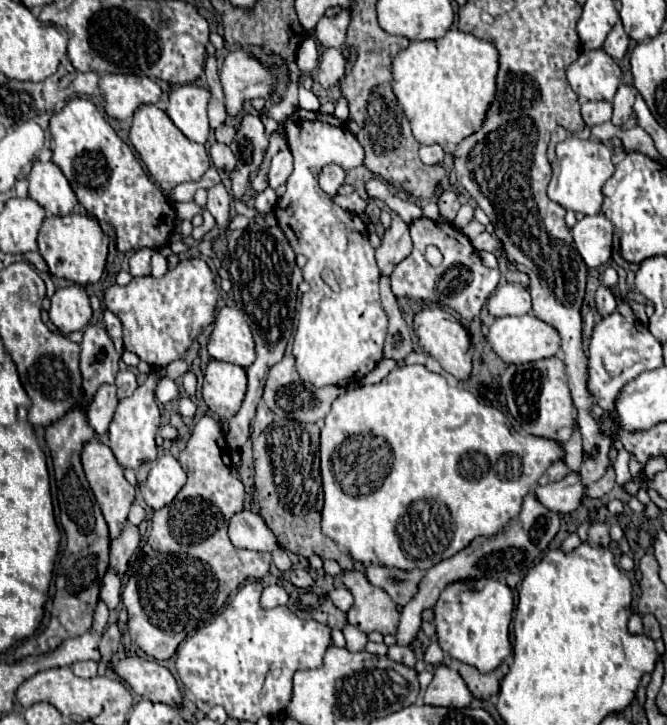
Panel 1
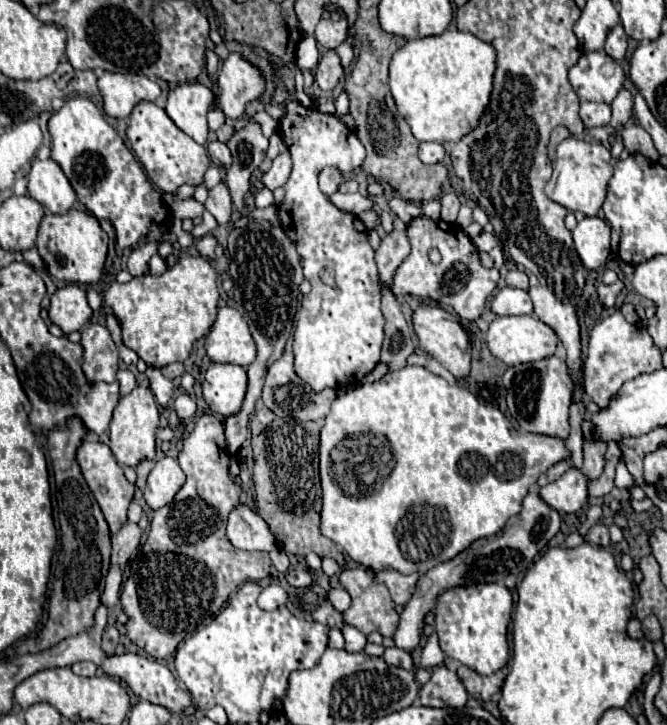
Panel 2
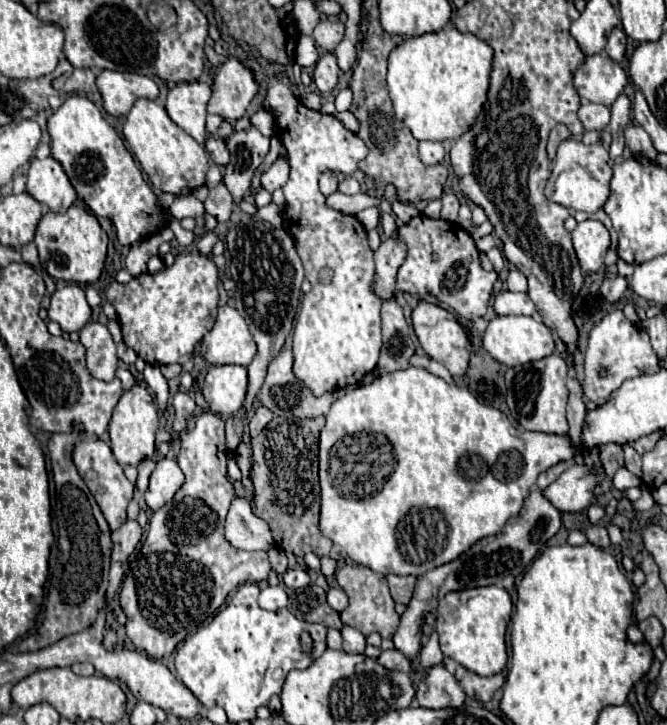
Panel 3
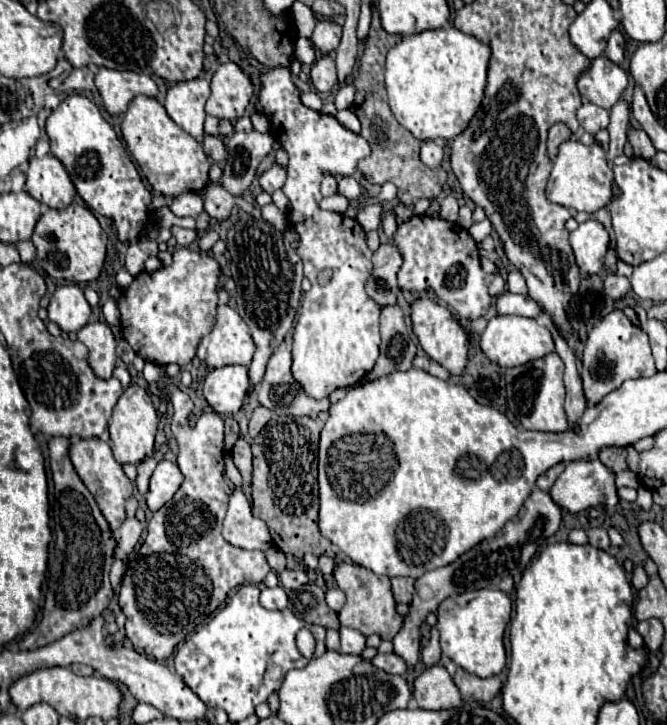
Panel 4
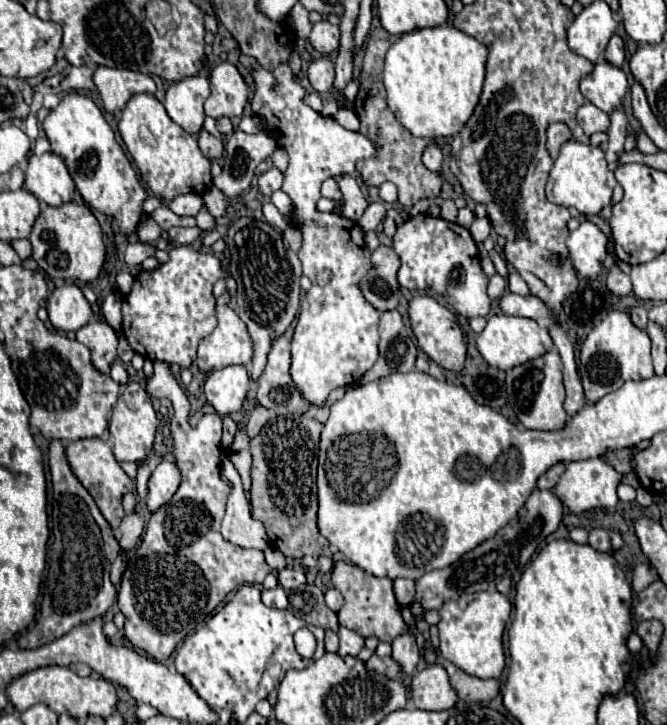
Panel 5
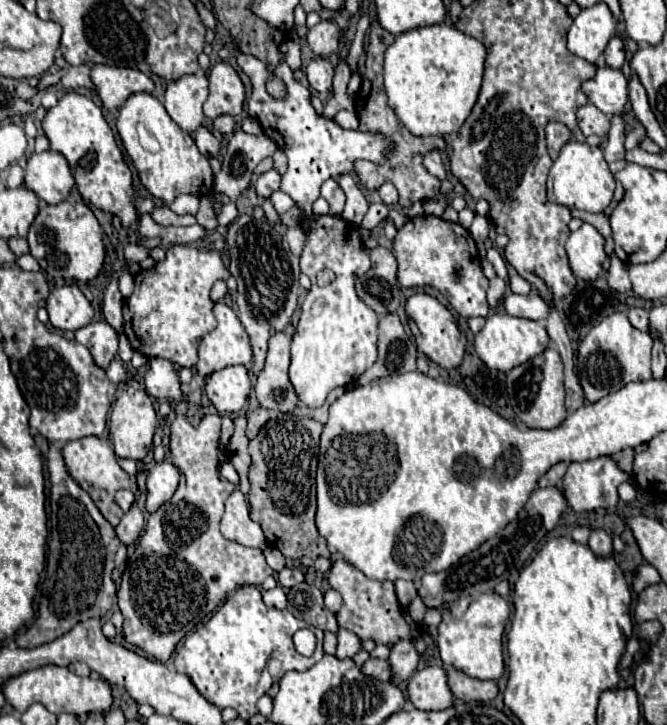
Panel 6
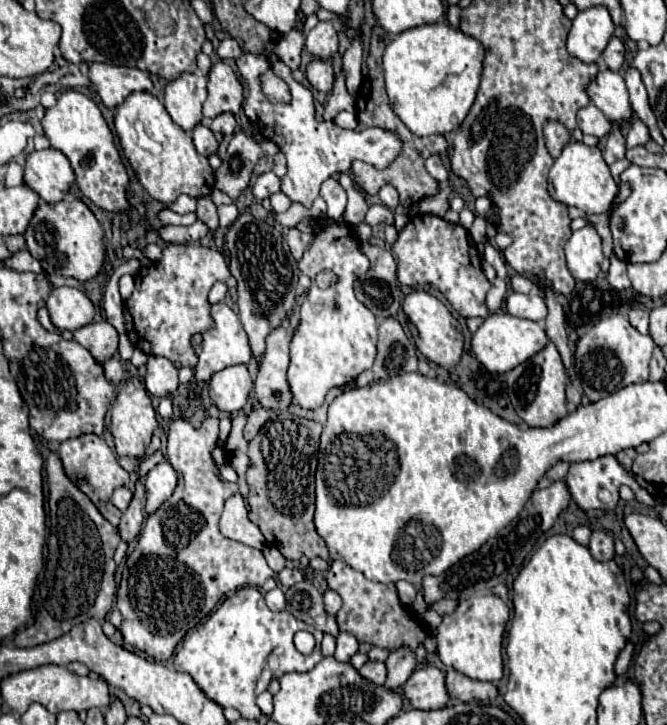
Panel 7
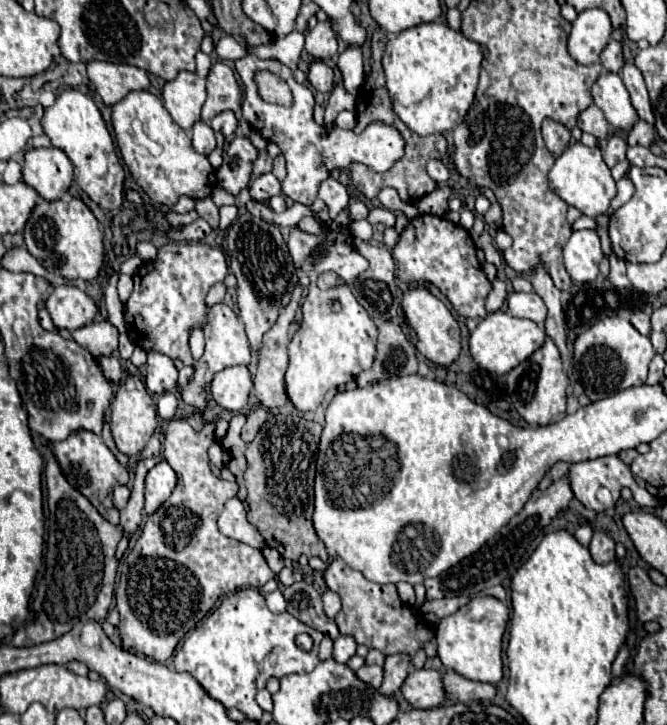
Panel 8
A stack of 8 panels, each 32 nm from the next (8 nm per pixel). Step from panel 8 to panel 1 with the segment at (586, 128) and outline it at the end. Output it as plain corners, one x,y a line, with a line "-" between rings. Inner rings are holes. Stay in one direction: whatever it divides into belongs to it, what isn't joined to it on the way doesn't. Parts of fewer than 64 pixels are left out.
596,100
596,102
584,102
582,104
582,118
586,126
596,126
602,122
608,122
612,118
612,104
608,100

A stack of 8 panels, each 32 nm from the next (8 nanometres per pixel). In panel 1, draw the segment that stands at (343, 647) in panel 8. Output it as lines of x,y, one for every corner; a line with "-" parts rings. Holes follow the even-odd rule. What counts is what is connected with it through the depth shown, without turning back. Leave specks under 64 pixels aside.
346,624
342,632
344,632
344,638
346,638
346,648
348,648
348,650
358,652
358,650
364,650
364,648
366,648
368,636
362,634
362,630
358,630
358,628
352,626
352,624

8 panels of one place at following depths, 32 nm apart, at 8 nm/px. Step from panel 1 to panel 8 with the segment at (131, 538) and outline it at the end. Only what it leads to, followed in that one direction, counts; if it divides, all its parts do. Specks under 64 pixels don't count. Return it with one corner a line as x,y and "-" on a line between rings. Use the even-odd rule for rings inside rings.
140,460
136,464
136,476
134,476
134,484
132,484
132,496
126,504
124,510
120,510
120,526
122,526
122,534
126,538
132,538
136,534
136,530
140,528
142,522
142,510
144,510
144,478
148,472
148,464
146,460

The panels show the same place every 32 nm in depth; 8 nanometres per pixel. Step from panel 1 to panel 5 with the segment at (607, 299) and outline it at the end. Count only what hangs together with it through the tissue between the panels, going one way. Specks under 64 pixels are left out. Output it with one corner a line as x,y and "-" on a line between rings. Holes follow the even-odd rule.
614,266
614,268
608,272
606,288
608,288
610,294
614,294
614,296
626,296
626,294
632,292
630,278
628,278
626,274
622,274
622,272
618,270
618,266

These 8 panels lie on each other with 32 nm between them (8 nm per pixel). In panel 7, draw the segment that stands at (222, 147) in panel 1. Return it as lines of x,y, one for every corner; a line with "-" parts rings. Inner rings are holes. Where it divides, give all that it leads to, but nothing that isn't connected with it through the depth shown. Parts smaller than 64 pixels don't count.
198,124
194,130
192,130
192,138
194,138
194,146
196,150
202,154
202,156
210,156
210,154
216,154
218,152
218,140
214,138
212,130
204,124

